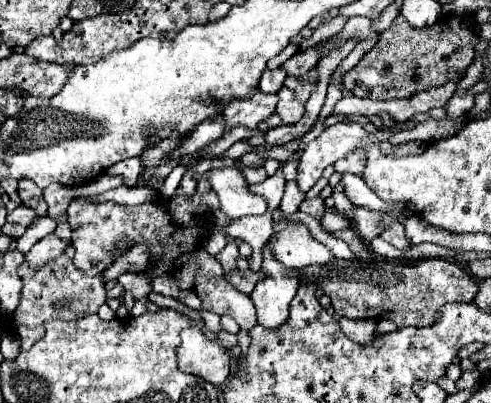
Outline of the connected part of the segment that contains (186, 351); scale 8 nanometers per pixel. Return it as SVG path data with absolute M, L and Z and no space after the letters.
M184 329L180 337L182 343L176 349L178 367L184 373L198 375L216 387L226 383L230 377L230 355L216 343L210 343L200 329Z

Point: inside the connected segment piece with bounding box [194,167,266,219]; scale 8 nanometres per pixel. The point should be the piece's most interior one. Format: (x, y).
(228, 183)

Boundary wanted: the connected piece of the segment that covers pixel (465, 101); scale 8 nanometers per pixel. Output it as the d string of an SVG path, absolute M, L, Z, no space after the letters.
M464 91L460 95L454 95L448 101L446 111L448 111L448 117L460 117L460 115L466 115L472 107L474 107L474 97L470 91Z

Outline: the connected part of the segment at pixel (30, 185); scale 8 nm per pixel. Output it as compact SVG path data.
M20 179L18 181L18 195L22 199L22 205L32 207L38 213L38 217L44 217L48 213L48 205L42 197L42 189L34 181Z

